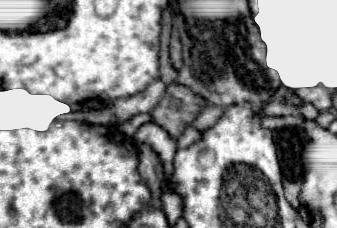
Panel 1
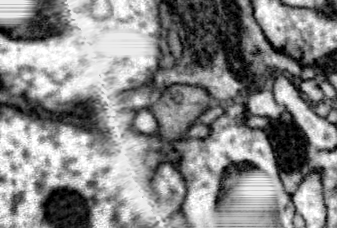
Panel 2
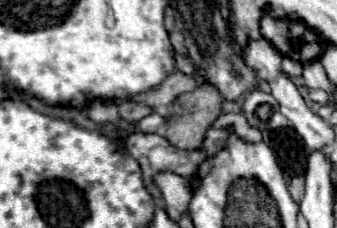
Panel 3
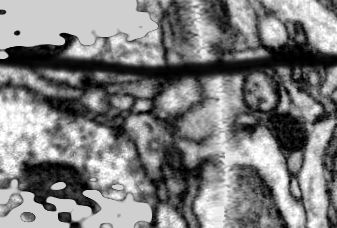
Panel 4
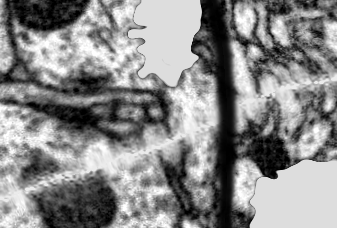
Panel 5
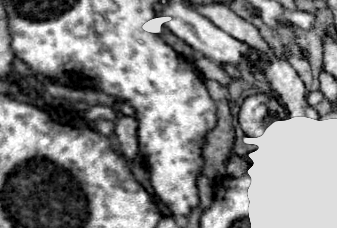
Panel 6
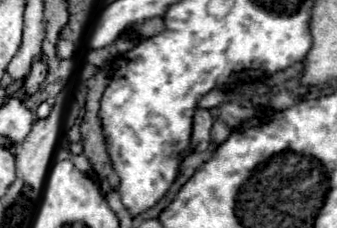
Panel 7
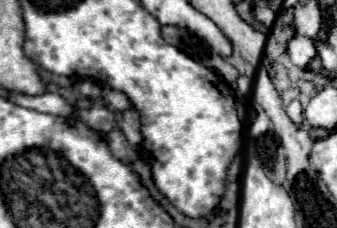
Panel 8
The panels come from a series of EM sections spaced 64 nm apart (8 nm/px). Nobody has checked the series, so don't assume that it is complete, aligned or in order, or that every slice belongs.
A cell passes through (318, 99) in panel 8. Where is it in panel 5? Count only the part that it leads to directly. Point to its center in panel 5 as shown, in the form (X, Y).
(316, 136)

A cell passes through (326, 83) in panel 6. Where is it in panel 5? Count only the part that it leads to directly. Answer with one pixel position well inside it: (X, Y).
(329, 96)

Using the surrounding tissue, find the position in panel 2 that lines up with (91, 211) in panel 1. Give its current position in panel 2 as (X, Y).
(94, 217)

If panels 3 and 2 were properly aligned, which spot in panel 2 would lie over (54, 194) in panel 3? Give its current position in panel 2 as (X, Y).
(56, 200)

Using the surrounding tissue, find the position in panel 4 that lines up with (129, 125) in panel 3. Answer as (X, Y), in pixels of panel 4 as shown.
(126, 110)

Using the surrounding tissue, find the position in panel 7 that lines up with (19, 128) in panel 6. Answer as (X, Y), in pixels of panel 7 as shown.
(311, 127)

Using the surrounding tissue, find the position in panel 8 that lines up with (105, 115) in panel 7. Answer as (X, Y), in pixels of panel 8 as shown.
(231, 123)

